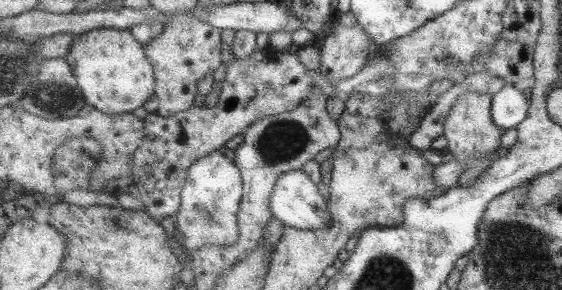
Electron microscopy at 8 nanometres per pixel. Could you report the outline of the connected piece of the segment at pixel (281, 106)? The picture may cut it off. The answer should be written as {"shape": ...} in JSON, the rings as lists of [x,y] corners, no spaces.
{"shape":[[[270,44],[262,49],[255,50],[249,57],[243,58],[240,60],[236,60],[229,67],[227,67],[226,77],[222,83],[222,92],[219,96],[219,102],[216,104],[215,108],[202,108],[202,106],[193,106],[191,109],[187,111],[182,111],[181,113],[173,114],[169,117],[157,115],[150,113],[144,118],[144,122],[146,123],[146,136],[145,141],[142,143],[142,146],[135,152],[135,155],[132,157],[133,171],[132,175],[129,177],[118,177],[114,179],[109,185],[104,188],[103,193],[107,193],[107,195],[111,195],[111,197],[115,197],[117,199],[117,195],[124,193],[125,195],[131,195],[135,197],[138,201],[142,202],[145,207],[143,210],[147,213],[150,213],[157,221],[161,221],[163,217],[175,216],[176,213],[181,209],[182,206],[182,191],[186,186],[190,167],[201,158],[204,158],[207,154],[212,153],[223,147],[225,143],[229,143],[233,137],[237,137],[237,135],[245,134],[245,131],[254,125],[256,121],[259,121],[262,117],[267,117],[268,115],[279,115],[280,113],[285,113],[286,111],[293,111],[297,109],[317,88],[317,83],[313,81],[313,77],[309,75],[309,68],[299,59],[297,52],[295,54],[291,54],[287,51],[275,50]]]}

